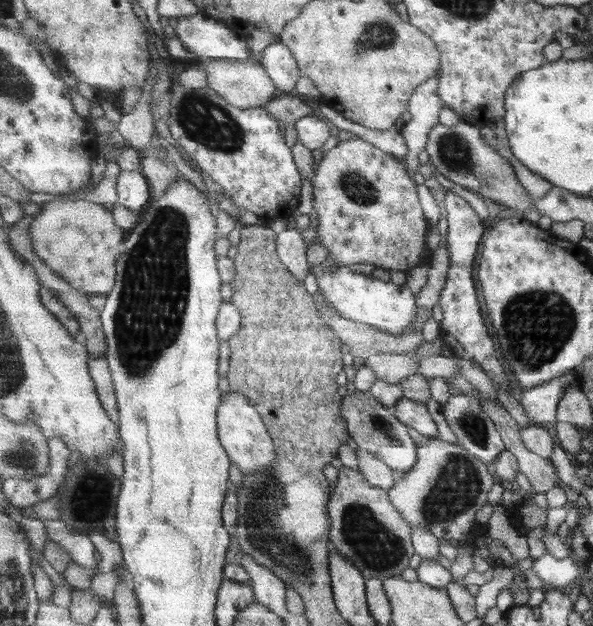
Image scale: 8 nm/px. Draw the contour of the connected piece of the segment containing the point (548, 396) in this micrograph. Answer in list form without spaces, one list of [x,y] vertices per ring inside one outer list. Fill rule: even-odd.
[[[571,372],[564,376],[546,380],[541,385],[521,390],[518,393],[518,402],[525,415],[530,419],[531,425],[551,423],[556,419],[556,403],[561,392],[574,381]]]

